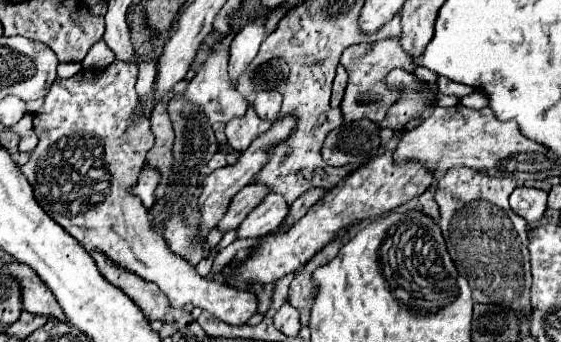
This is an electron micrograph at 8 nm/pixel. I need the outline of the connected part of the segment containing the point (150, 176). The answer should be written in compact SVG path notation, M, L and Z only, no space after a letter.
M144 169L140 173L140 179L138 179L138 185L134 187L134 193L142 199L144 207L152 207L152 203L156 201L154 189L156 189L158 181L160 181L160 175L154 169Z

